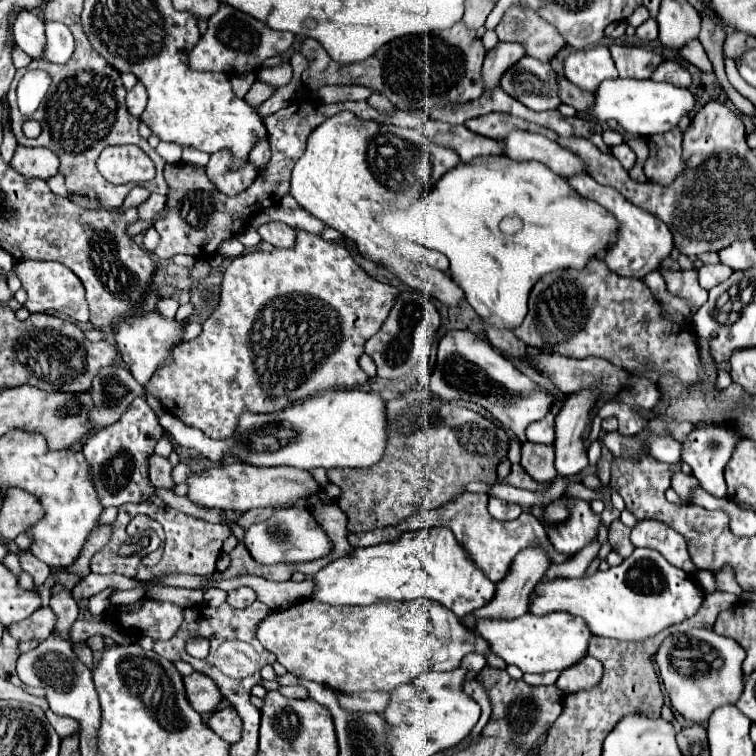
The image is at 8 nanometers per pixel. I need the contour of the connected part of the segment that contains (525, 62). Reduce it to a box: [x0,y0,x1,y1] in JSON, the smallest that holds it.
[500,56,562,112]

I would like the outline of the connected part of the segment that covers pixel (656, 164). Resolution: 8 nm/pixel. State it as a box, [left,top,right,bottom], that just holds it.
[644,128,684,184]

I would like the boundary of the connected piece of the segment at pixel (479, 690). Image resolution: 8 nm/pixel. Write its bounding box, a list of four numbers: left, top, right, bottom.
[464,680,492,736]

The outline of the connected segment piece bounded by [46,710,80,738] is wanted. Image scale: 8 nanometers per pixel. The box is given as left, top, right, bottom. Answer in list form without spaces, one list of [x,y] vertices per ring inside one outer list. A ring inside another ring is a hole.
[[[52,710],[46,712],[46,718],[48,718],[48,722],[52,724],[52,728],[56,730],[56,734],[58,734],[60,738],[68,738],[68,736],[80,734],[80,726],[78,726],[78,722],[72,720],[72,718],[58,716],[58,714],[54,714]]]

